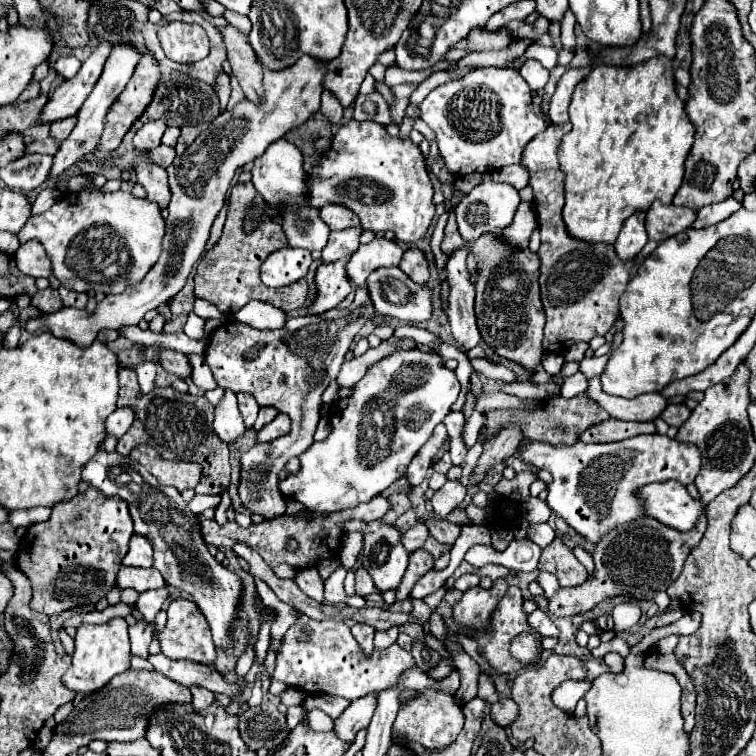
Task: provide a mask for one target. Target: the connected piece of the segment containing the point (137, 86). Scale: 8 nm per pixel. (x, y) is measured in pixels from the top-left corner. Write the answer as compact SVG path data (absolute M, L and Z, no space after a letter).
M142 55L126 89L120 93L120 97L106 115L106 127L98 149L114 151L120 145L130 125L142 115L142 111L150 103L158 77L160 77L158 65L152 63L150 55Z

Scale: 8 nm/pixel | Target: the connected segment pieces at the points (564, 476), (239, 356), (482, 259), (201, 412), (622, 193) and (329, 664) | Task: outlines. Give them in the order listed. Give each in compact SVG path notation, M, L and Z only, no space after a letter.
M658 433L636 435L626 441L600 445L586 445L578 441L570 447L554 447L550 443L534 441L526 445L522 459L552 473L554 481L550 483L550 497L546 503L592 545L596 545L606 531L646 517L642 503L638 503L638 487L646 483L664 483L670 479L690 485L700 471L700 451L696 445L680 443Z
M358 287L352 305L340 313L330 309L322 315L288 317L284 329L278 331L258 331L242 323L224 323L214 331L214 335L210 335L210 345L204 359L212 369L218 387L234 393L250 393L260 405L272 405L292 419L292 429L288 435L270 443L254 445L242 455L238 495L252 513L266 519L284 515L286 499L278 489L280 471L292 457L298 457L314 443L314 431L320 421L320 395L328 383L336 379L356 333L374 313L370 293L366 287Z
M456 205L450 211L450 219L446 225L446 237L442 241L442 251L450 255L454 249L468 247L472 249L474 257L478 259L478 277L476 277L476 319L482 339L488 347L494 349L504 359L510 359L528 373L534 373L542 361L542 339L544 339L544 311L540 303L540 289L538 289L538 267L540 261L534 253L528 251L514 251L502 245L498 233L482 235L474 245L462 241L456 229Z
M132 369L120 371L120 397L118 407L134 409L134 423L130 431L118 441L116 451L120 455L130 455L130 451L138 445L154 447L164 459L176 461L196 461L202 465L202 479L196 487L200 495L222 495L230 485L230 463L228 463L228 445L218 439L212 429L214 407L204 399L204 395L178 393L172 387L156 387L148 395L144 395L138 387L136 373Z
M648 59L646 63L640 63L638 67L610 67L610 65L595 66L589 75L580 82L573 93L572 103L570 103L570 123L572 123L572 131L568 135L564 135L562 145L560 145L560 169L566 173L566 205L564 205L564 223L570 231L572 237L588 241L588 243L614 243L622 223L626 221L626 217L630 217L634 211L642 209L646 211L654 201L672 203L674 193L678 191L678 187L682 185L682 177L684 177L684 159L694 143L694 125L688 121L688 115L684 111L684 101L678 97L676 93L676 81L674 81L674 59Z
M302 615L284 635L272 679L306 693L330 693L354 701L368 693L392 687L400 673L414 665L412 655L398 643L366 655L344 621L316 621Z

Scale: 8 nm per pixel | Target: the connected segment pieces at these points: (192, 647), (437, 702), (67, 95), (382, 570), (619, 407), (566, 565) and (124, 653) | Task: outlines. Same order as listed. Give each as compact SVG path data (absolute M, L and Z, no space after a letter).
M174 599L168 607L168 621L166 627L156 633L156 639L160 643L160 651L170 659L190 659L194 663L204 663L208 667L214 667L216 659L216 647L212 643L210 625L206 623L206 617L202 611L198 611L198 605L190 599Z
M426 689L416 693L416 697L408 699L406 703L400 703L392 731L392 743L398 747L408 747L410 741L416 741L426 749L440 749L454 743L454 739L462 731L462 723L462 703L454 695Z
M100 43L92 55L82 63L82 69L76 77L64 81L60 87L56 87L50 95L48 105L42 111L42 123L52 123L64 117L76 115L76 111L82 107L90 91L94 89L94 83L98 83L102 75L102 67L110 55L110 45Z
M382 519L370 521L370 523L352 521L352 531L358 531L362 535L362 543L364 543L362 565L372 575L376 587L380 591L396 589L400 585L400 579L402 579L406 567L408 567L408 555L410 555L406 551L406 547L402 547L402 531L394 523L384 523Z
M598 375L588 379L586 395L594 403L598 403L604 411L608 411L612 419L620 419L620 421L654 421L668 405L668 401L658 393L638 395L638 399L622 399L622 397L606 395L602 391Z
M554 539L548 547L544 547L538 569L556 575L562 587L576 587L588 579L582 563L560 539Z
M114 617L102 625L80 625L76 633L76 651L72 655L72 667L64 673L66 687L78 693L94 693L104 687L114 675L130 669L130 639L128 623L122 617Z

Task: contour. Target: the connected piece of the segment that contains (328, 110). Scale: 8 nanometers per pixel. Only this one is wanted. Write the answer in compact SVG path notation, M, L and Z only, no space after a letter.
M328 91L322 93L322 107L320 107L322 115L326 119L330 119L332 123L340 123L342 121L342 113L344 113L344 107L342 103L338 103L338 99L334 99L334 95L330 95Z

